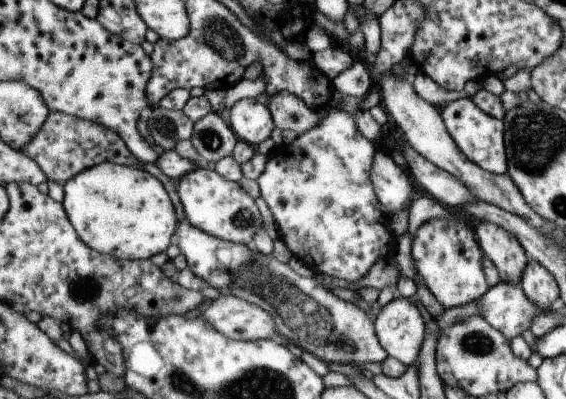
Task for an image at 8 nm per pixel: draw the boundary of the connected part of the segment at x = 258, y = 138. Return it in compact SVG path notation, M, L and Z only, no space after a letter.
M257 98L237 101L226 117L238 138L254 148L270 138L276 126L269 107Z

